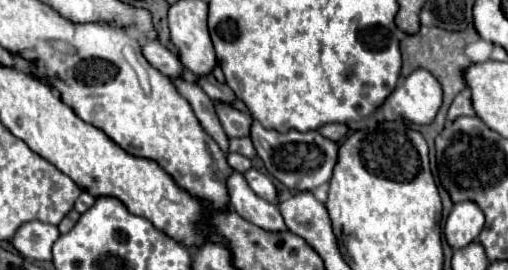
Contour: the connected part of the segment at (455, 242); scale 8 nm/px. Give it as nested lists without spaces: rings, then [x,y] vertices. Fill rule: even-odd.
[[[473,201],[457,203],[447,217],[445,239],[453,251],[467,247],[469,243],[473,243],[479,237],[483,223],[485,223],[485,217],[483,217],[481,209],[477,207],[477,203],[473,203]]]

